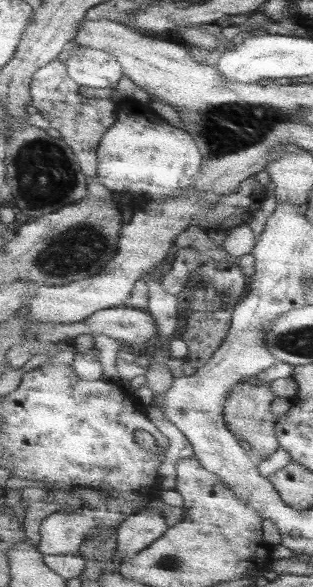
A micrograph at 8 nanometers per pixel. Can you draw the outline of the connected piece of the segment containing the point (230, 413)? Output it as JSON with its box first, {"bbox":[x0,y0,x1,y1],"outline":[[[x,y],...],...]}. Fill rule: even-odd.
{"bbox":[227,377,281,462],"outline":[[[250,377],[250,380],[236,386],[228,399],[227,421],[232,432],[241,440],[247,441],[253,448],[254,456],[259,462],[272,457],[281,448],[279,423],[280,418],[274,413],[272,405],[278,396],[272,390],[272,384],[266,384],[257,377]]]}

